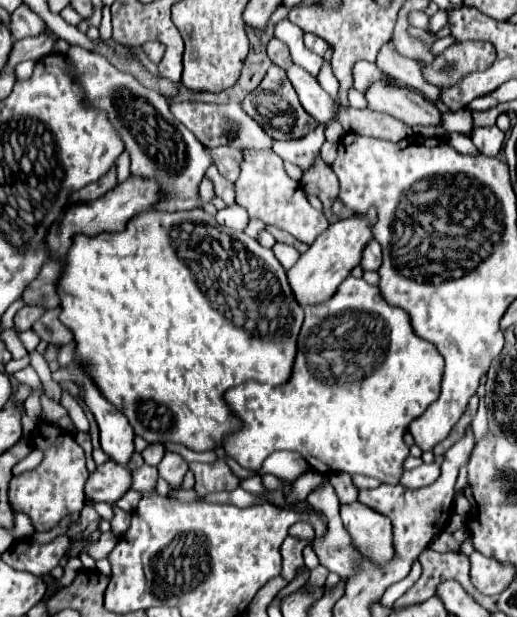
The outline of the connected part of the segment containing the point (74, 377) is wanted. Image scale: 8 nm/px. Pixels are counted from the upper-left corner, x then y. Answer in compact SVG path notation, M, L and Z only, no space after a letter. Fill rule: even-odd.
M74 363L74 369L62 367L60 371L52 373L52 379L54 381L70 379L70 381L76 381L84 387L86 405L94 413L98 429L100 429L100 447L102 447L102 451L106 451L106 455L114 463L126 467L132 453L134 453L134 431L132 431L128 419L116 407L112 407L110 401L106 401L100 395L100 391L92 383L92 379L80 369L78 363Z

